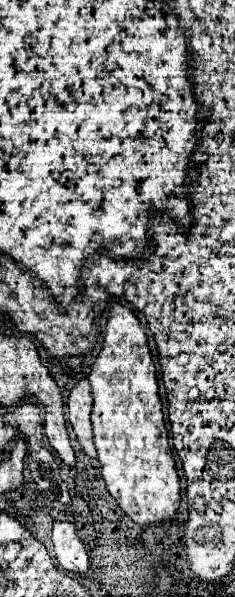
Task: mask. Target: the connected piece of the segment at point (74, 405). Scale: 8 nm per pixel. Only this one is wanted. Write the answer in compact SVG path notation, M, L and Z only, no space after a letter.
M81 378L77 382L77 386L71 390L69 400L67 400L67 416L69 422L77 434L77 440L83 448L85 454L89 454L91 458L97 456L95 452L95 444L93 444L93 426L91 426L91 388L87 378Z

